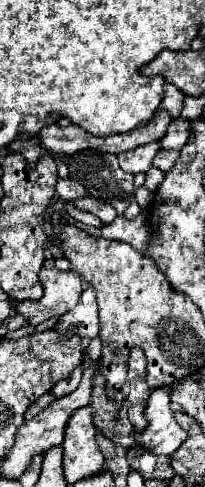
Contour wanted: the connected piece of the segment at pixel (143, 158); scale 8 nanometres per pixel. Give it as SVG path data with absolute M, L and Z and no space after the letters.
M148 143L148 145L140 145L136 149L118 153L118 161L120 161L120 169L126 173L146 173L152 167L152 159L154 155L160 151L158 143Z

